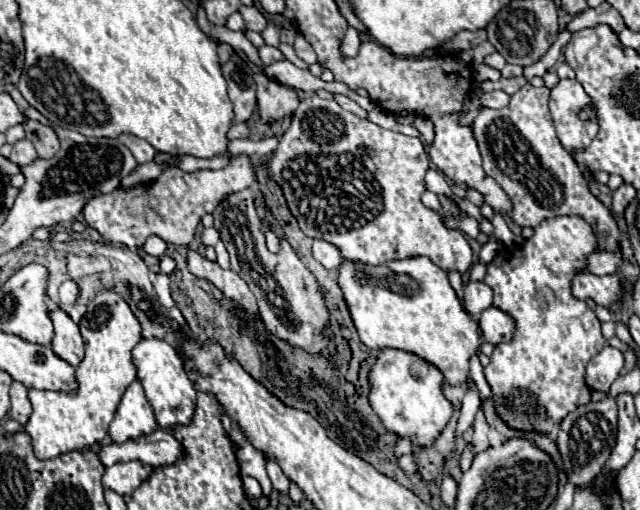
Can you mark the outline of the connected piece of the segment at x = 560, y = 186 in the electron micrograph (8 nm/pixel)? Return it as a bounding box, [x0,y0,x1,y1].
[471,83,621,251]

